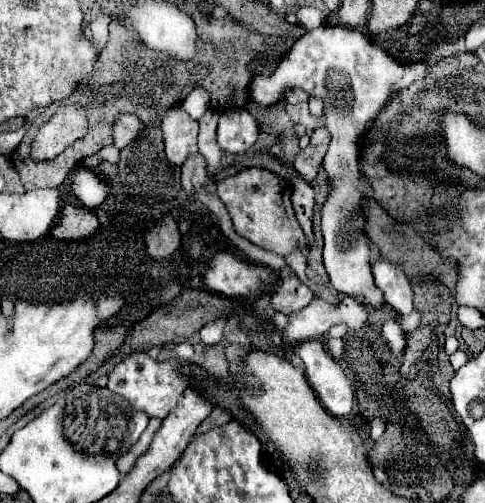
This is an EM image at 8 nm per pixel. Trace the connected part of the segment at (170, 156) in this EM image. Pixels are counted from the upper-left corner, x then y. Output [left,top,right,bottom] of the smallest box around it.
[162,105,198,165]

